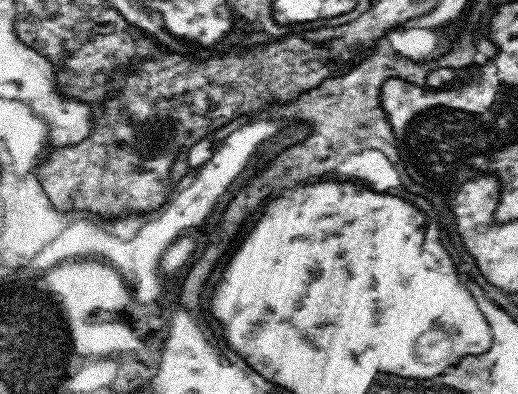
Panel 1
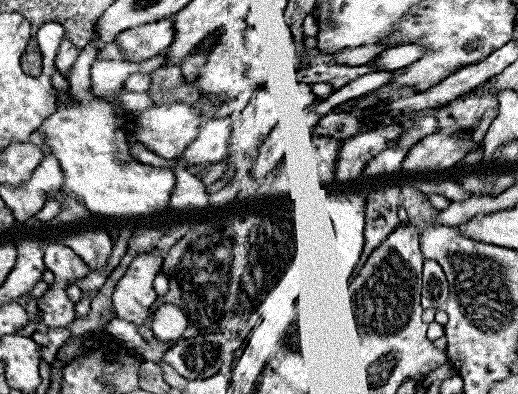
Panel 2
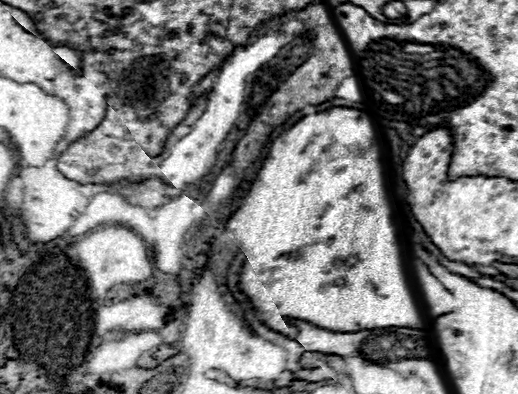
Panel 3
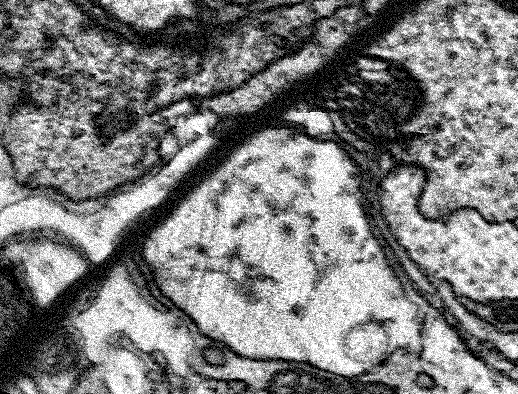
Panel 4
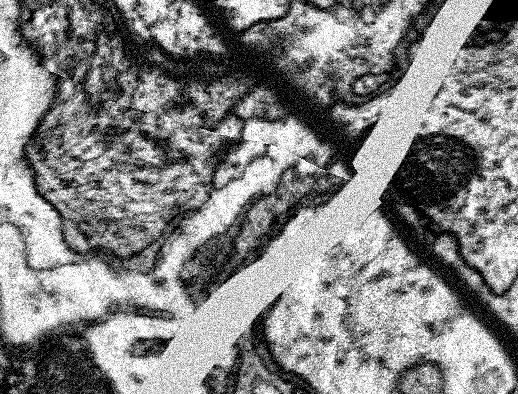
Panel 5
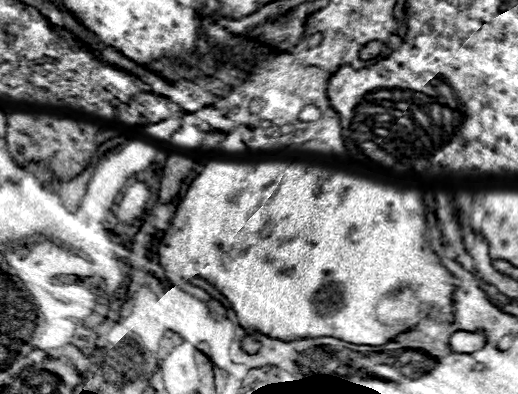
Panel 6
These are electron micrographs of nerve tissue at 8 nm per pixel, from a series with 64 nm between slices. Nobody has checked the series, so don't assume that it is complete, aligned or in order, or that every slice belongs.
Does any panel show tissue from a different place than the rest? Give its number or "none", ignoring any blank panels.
2

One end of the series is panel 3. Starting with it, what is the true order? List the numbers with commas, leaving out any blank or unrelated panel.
3, 1, 4, 6, 5

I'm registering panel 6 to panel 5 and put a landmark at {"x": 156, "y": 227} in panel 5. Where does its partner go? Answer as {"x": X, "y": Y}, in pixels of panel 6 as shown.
{"x": 84, "y": 155}

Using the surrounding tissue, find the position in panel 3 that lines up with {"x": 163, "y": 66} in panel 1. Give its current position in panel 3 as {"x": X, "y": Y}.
{"x": 148, "y": 9}

